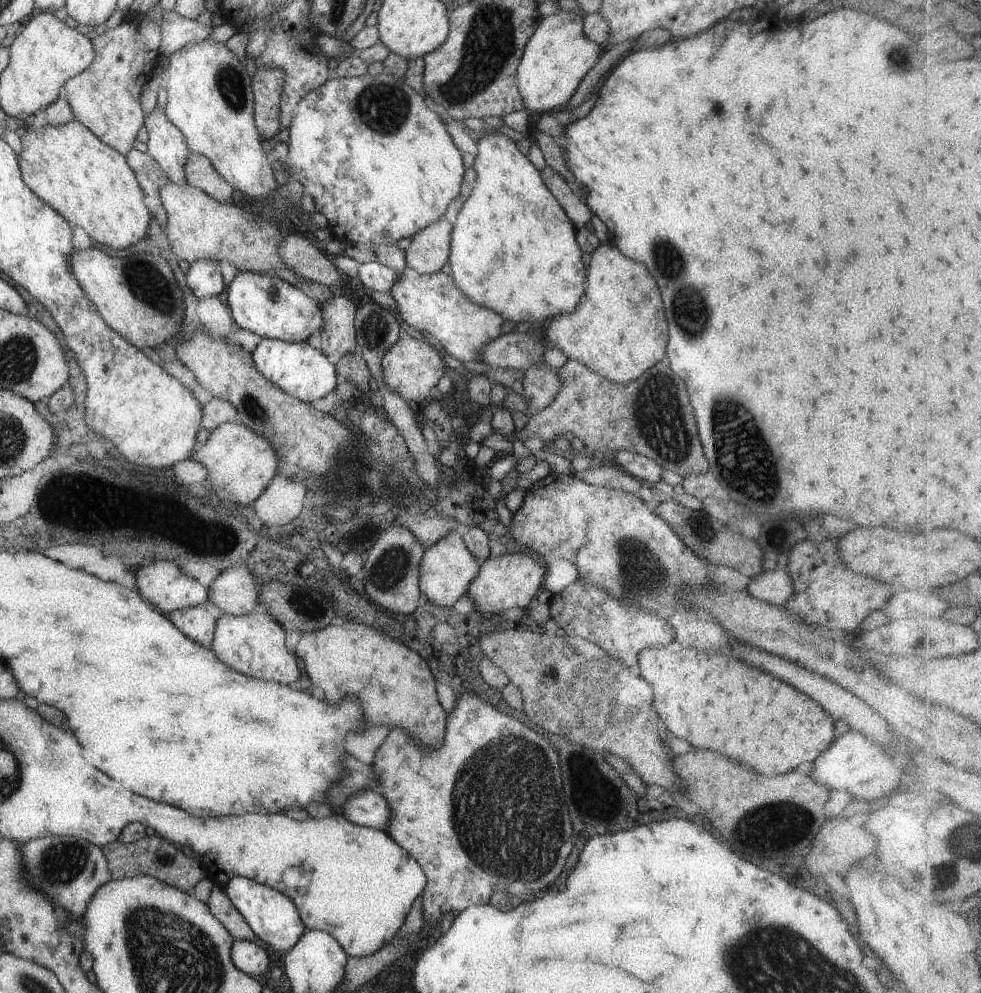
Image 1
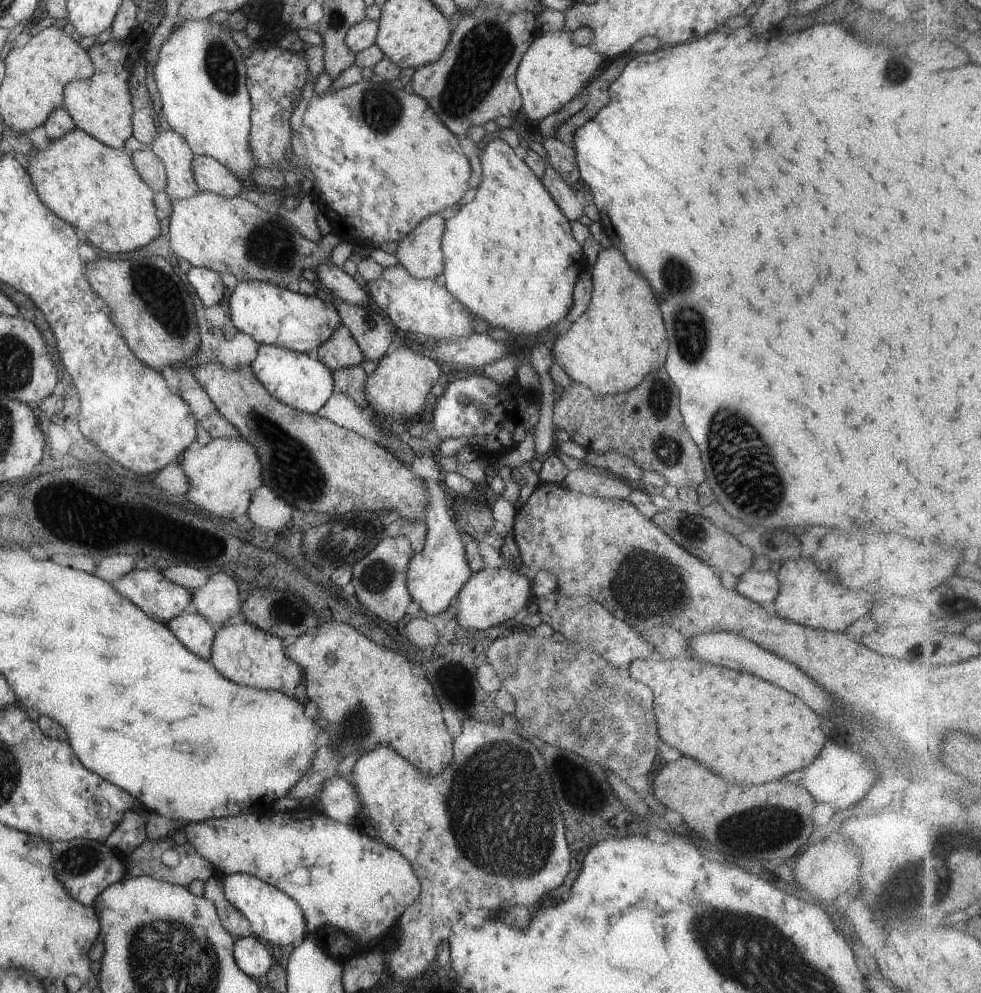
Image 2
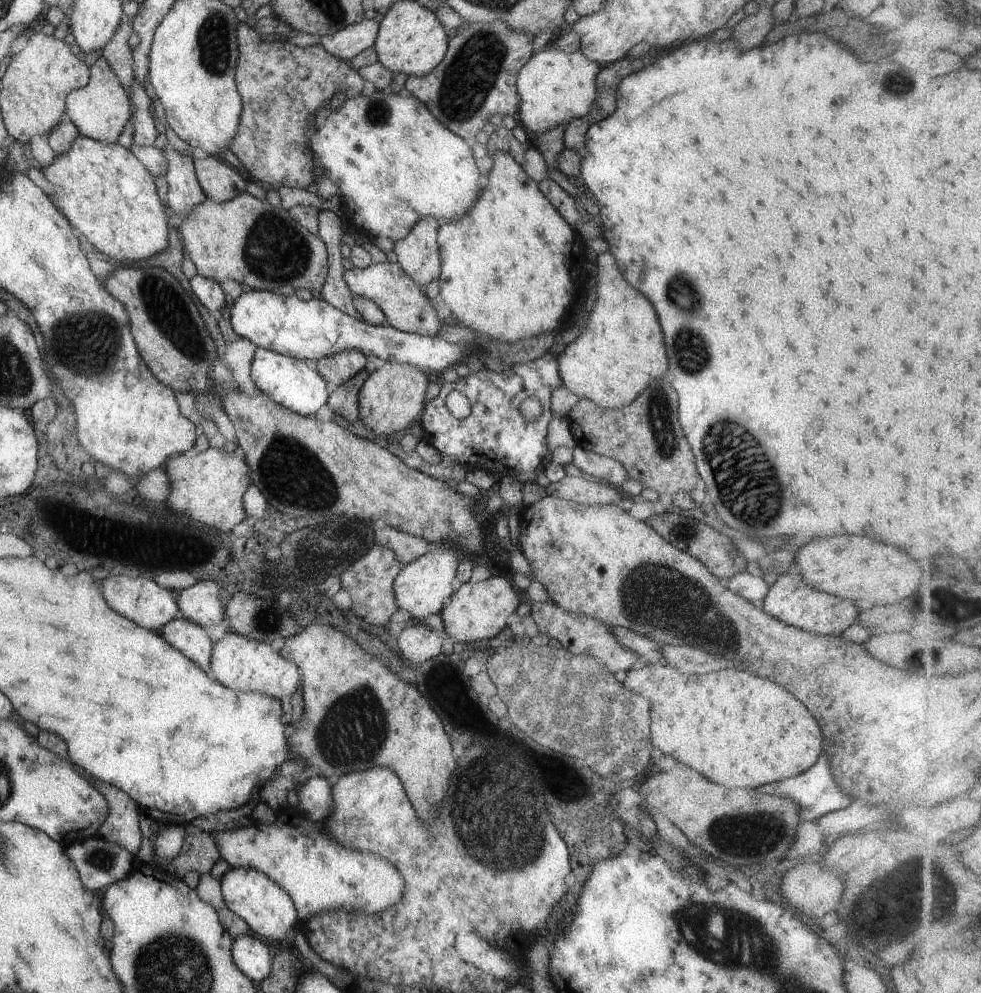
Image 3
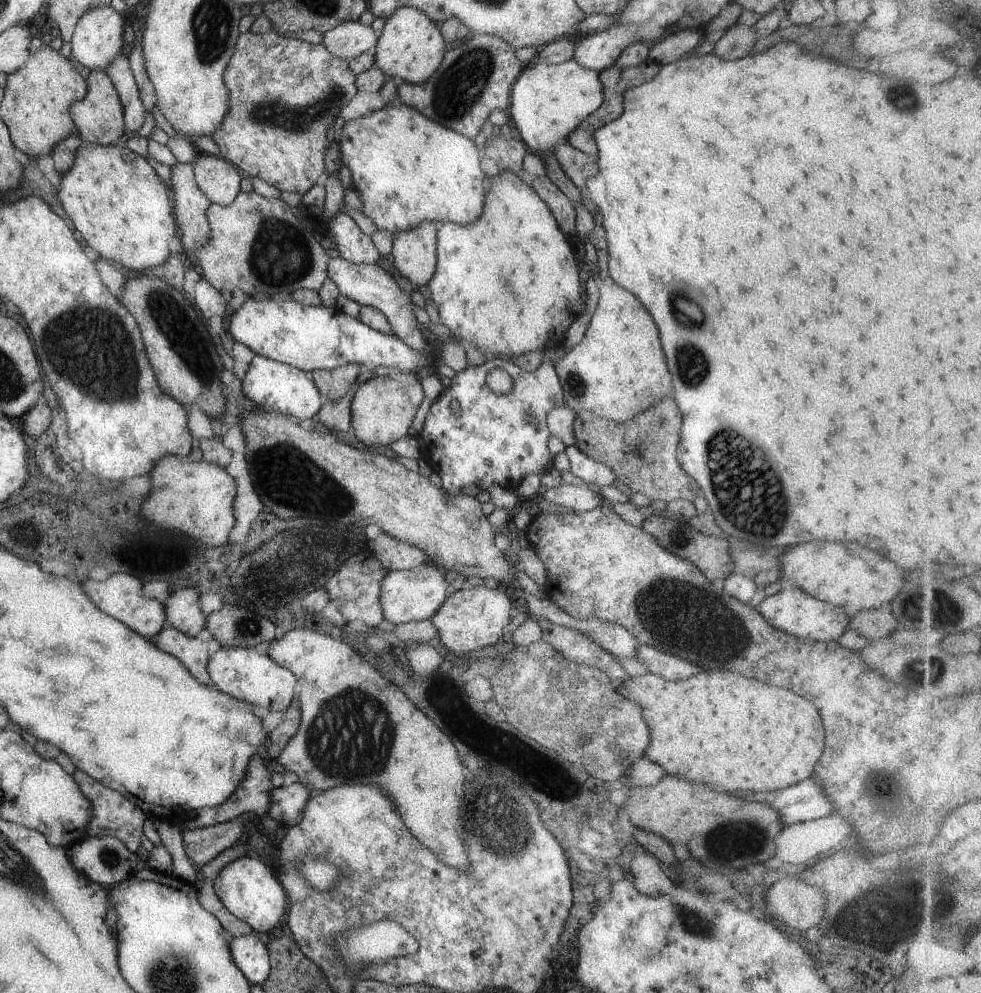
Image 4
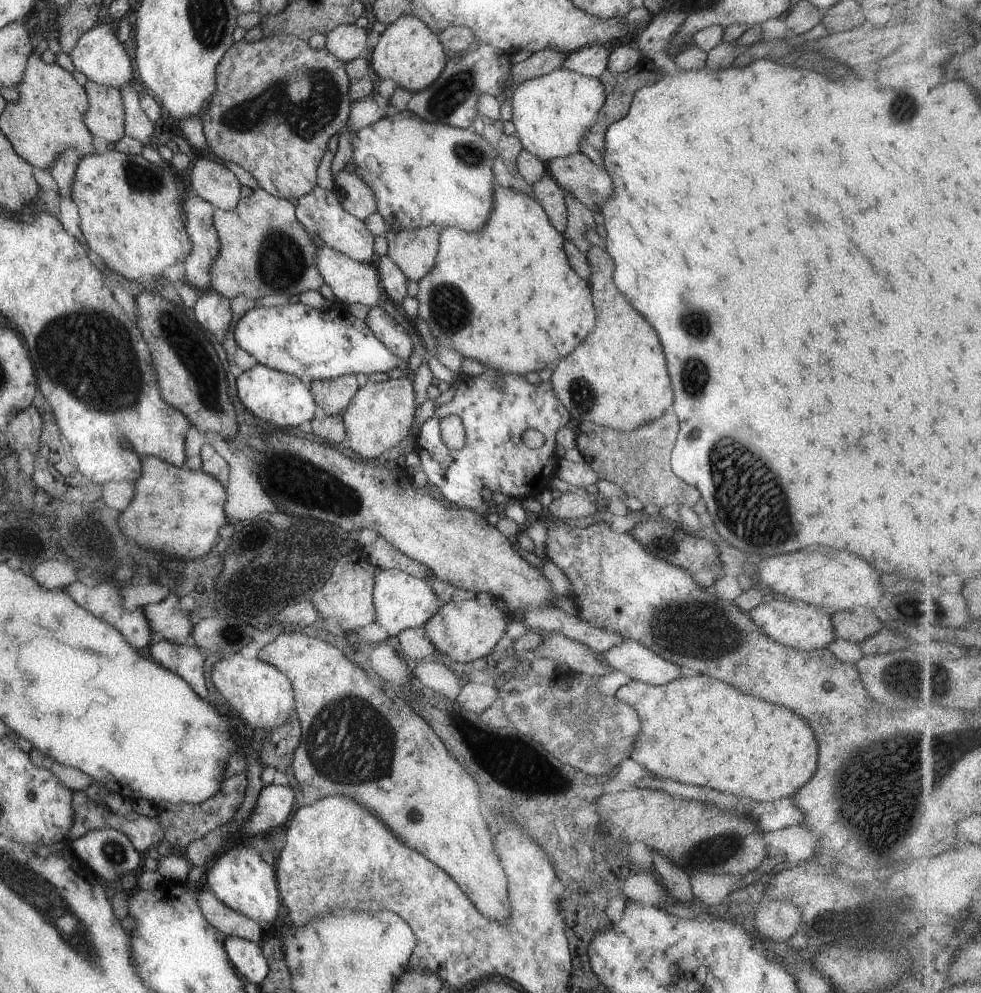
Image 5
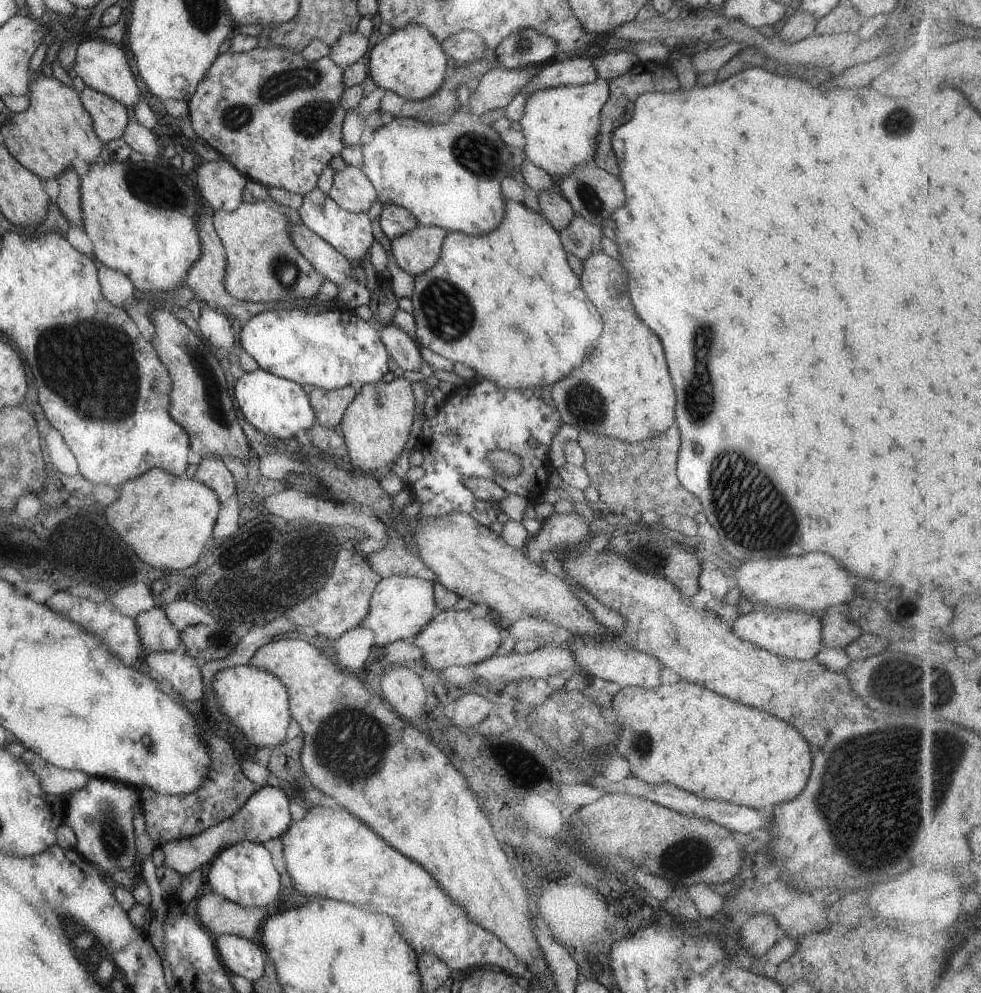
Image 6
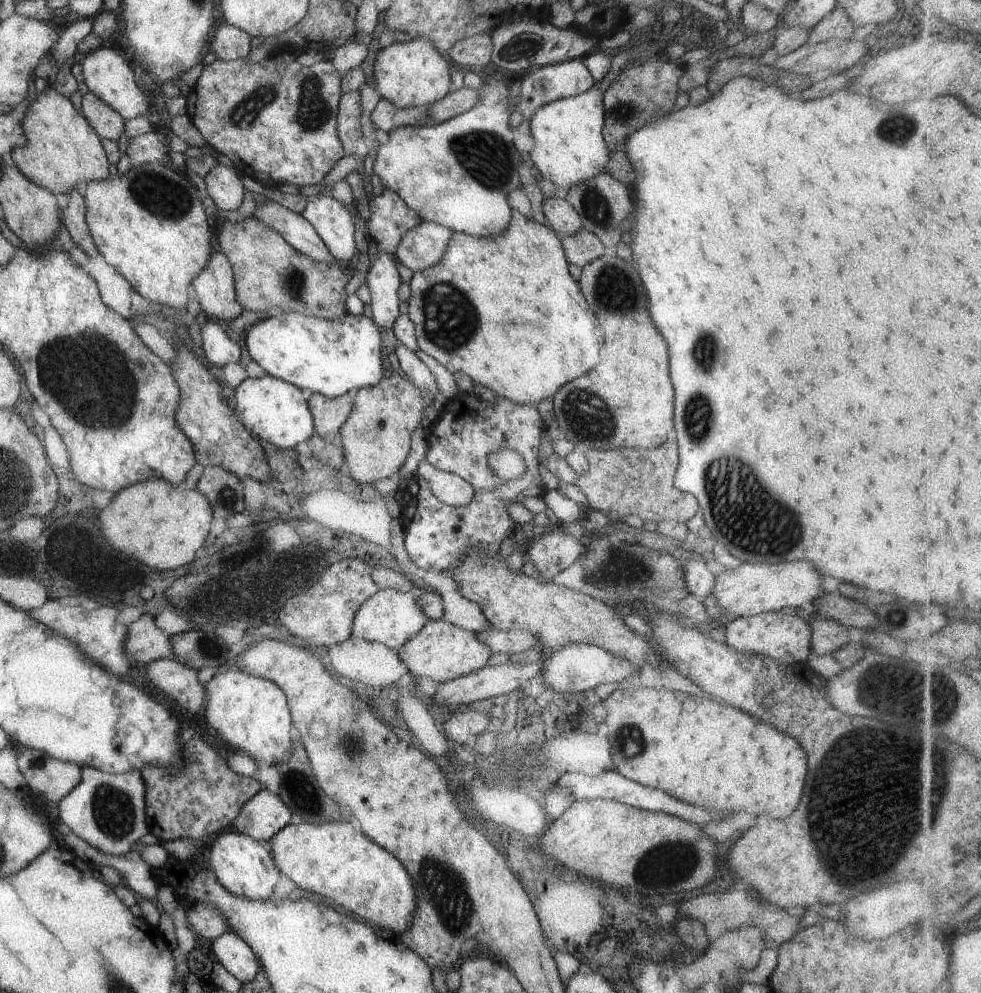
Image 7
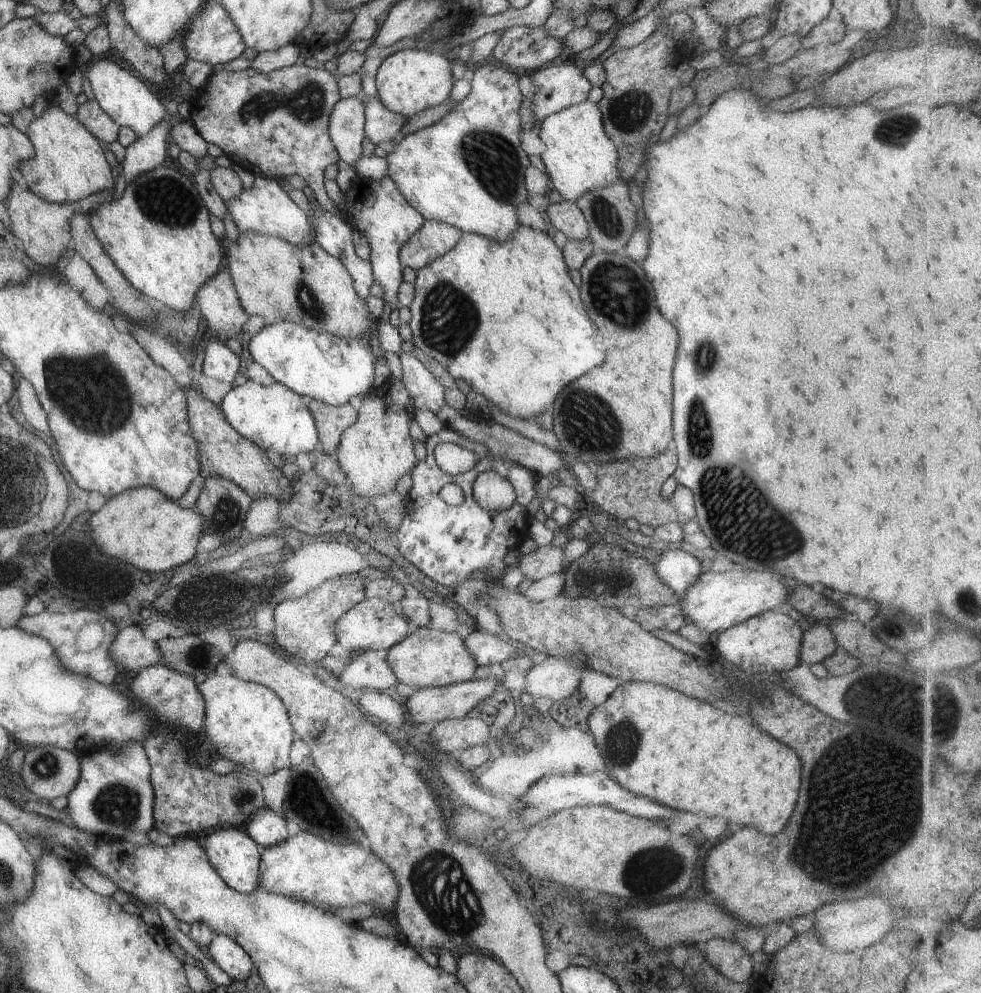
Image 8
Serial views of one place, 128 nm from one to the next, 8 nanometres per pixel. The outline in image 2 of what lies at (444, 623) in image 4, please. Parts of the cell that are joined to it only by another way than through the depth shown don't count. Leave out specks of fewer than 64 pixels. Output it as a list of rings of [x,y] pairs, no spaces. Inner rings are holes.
[[[507,561],[503,568],[481,568],[461,586],[456,595],[457,598],[457,622],[461,627],[470,630],[485,630],[497,626],[505,620],[514,618],[532,600],[531,580],[527,576],[519,574],[517,569]]]

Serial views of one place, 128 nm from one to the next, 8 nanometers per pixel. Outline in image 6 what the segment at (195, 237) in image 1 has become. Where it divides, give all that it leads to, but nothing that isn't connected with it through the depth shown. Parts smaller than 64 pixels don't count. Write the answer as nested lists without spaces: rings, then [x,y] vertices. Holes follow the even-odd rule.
[[[247,180],[246,188],[254,198],[252,204],[241,201],[235,210],[212,214],[213,228],[225,249],[224,289],[239,302],[293,302],[313,298],[319,285],[325,282],[324,276],[301,256],[291,242],[289,222],[267,195],[265,185]]]

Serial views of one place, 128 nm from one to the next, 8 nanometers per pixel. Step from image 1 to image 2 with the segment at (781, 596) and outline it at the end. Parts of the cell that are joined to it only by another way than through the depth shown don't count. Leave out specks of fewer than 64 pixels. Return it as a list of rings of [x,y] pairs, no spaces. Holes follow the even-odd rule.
[[[749,568],[738,576],[734,590],[758,605],[775,600],[779,583],[771,571],[756,572]]]

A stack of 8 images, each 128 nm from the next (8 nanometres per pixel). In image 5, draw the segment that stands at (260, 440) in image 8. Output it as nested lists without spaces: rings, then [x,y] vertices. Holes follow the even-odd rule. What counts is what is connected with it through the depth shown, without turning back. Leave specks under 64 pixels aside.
[[[256,363],[232,381],[237,388],[237,397],[245,409],[257,418],[275,425],[277,429],[286,426],[296,428],[319,414],[308,383],[302,382],[293,374],[278,372]]]

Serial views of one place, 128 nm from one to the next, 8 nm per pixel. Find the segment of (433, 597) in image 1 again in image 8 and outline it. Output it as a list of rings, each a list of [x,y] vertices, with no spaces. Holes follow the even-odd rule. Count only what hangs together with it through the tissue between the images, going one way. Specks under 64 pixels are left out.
[[[363,599],[354,604],[338,618],[334,626],[335,638],[339,648],[357,651],[387,650],[409,634],[412,626],[398,613],[397,604],[385,599]]]

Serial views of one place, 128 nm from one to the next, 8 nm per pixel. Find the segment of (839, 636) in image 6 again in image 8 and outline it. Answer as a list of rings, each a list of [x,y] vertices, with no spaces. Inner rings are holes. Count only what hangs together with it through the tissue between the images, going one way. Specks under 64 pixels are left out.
[[[826,621],[816,622],[815,626],[803,631],[801,638],[799,664],[811,666],[820,663],[837,648],[834,636],[827,628]]]

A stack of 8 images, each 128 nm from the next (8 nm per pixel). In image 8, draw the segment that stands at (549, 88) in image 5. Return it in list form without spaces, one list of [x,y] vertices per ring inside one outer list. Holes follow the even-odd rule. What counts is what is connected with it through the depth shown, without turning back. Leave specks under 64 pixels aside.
[[[586,99],[549,114],[541,121],[538,136],[544,146],[539,157],[547,169],[549,187],[564,200],[574,202],[585,190],[609,186],[619,179],[615,168],[617,152],[604,134],[601,112],[594,102]]]

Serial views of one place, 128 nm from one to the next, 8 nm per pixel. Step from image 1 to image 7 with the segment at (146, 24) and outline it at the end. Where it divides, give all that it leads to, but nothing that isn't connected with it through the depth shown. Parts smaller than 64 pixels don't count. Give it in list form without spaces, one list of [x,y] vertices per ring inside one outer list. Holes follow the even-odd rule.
[[[91,91],[85,93],[81,99],[81,112],[100,139],[123,141],[125,120]]]

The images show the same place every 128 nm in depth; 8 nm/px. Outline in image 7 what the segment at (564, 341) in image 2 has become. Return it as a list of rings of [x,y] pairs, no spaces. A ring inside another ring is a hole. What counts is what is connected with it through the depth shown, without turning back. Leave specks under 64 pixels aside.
[[[607,252],[580,268],[577,284],[585,302],[595,308],[593,312],[601,322],[605,342],[599,352],[599,364],[581,374],[581,378],[575,378],[561,386],[551,397],[554,419],[561,435],[572,442],[573,451],[578,453],[584,453],[587,449],[608,451],[655,448],[665,442],[667,434],[673,430],[673,388],[667,368],[667,344],[649,322],[647,298],[641,280],[630,261],[624,261],[612,252]]]

